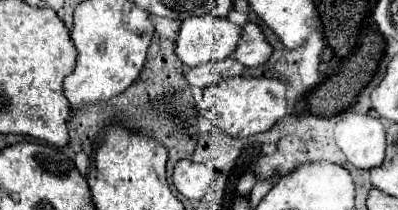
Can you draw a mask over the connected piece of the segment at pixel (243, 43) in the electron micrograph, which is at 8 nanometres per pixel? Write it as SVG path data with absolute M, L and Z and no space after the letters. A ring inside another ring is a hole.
M247 23L243 27L241 41L235 47L235 53L231 55L245 67L257 67L263 65L271 57L271 45L267 43L263 31L255 23Z

